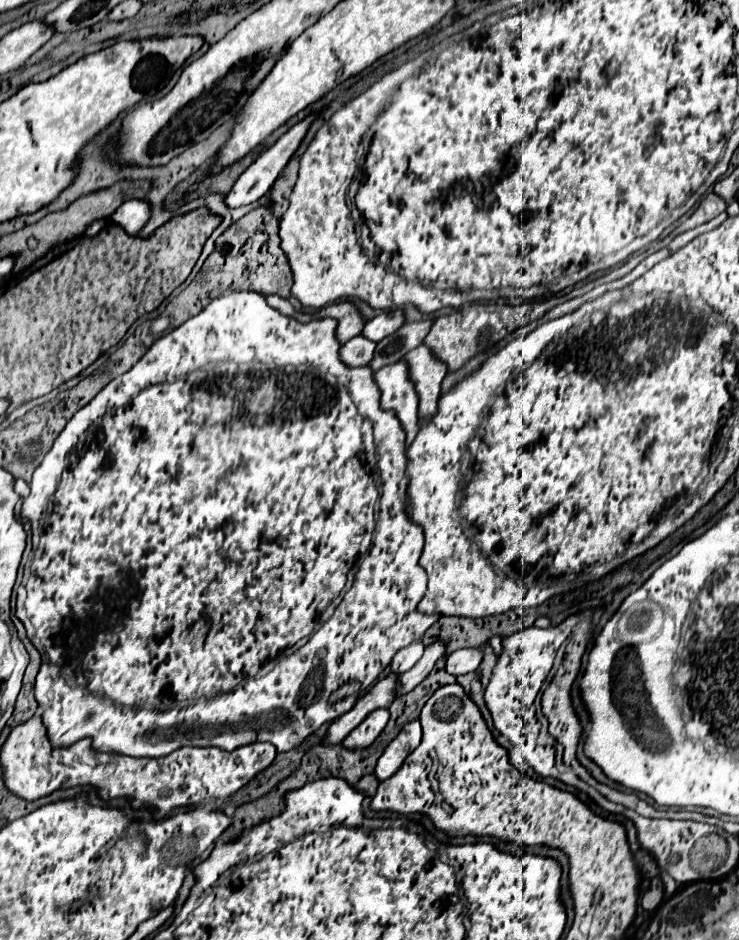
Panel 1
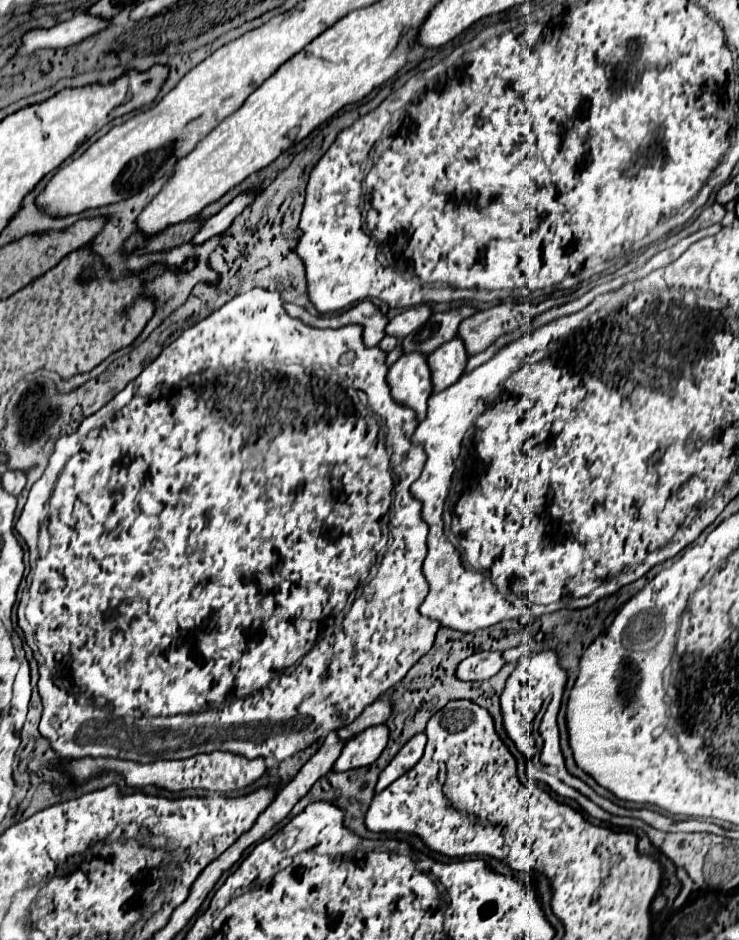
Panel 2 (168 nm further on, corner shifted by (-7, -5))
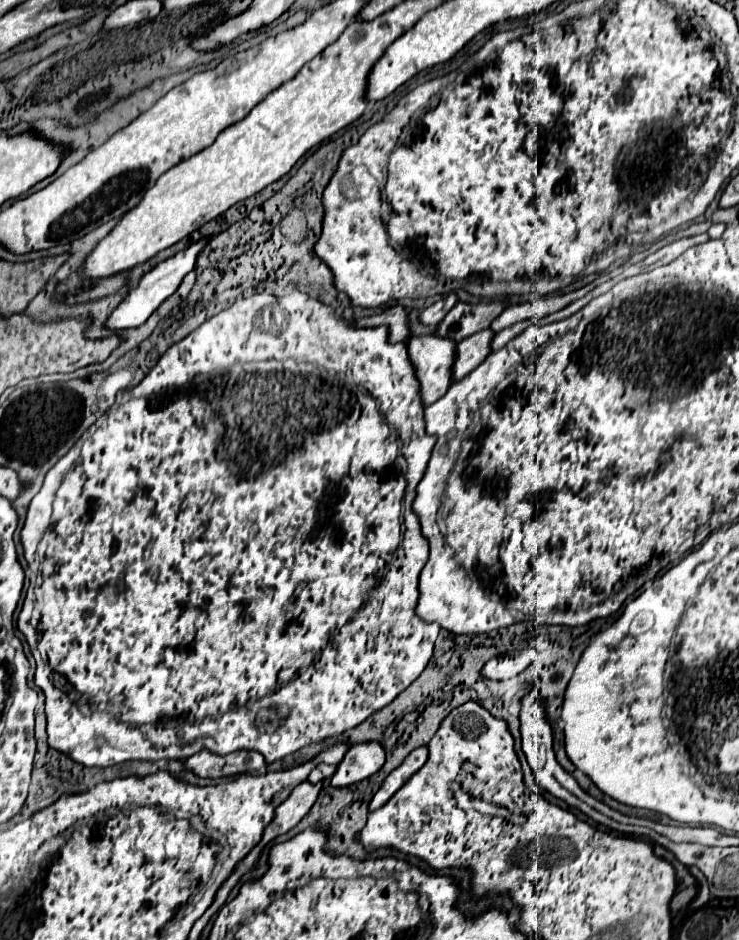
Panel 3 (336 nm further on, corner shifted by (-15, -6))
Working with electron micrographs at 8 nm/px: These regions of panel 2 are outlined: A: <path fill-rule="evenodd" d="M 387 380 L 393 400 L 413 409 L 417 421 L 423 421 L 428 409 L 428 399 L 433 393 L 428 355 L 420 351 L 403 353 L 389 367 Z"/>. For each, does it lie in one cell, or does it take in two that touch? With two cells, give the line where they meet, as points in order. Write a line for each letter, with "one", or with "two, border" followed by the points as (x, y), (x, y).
A: one

